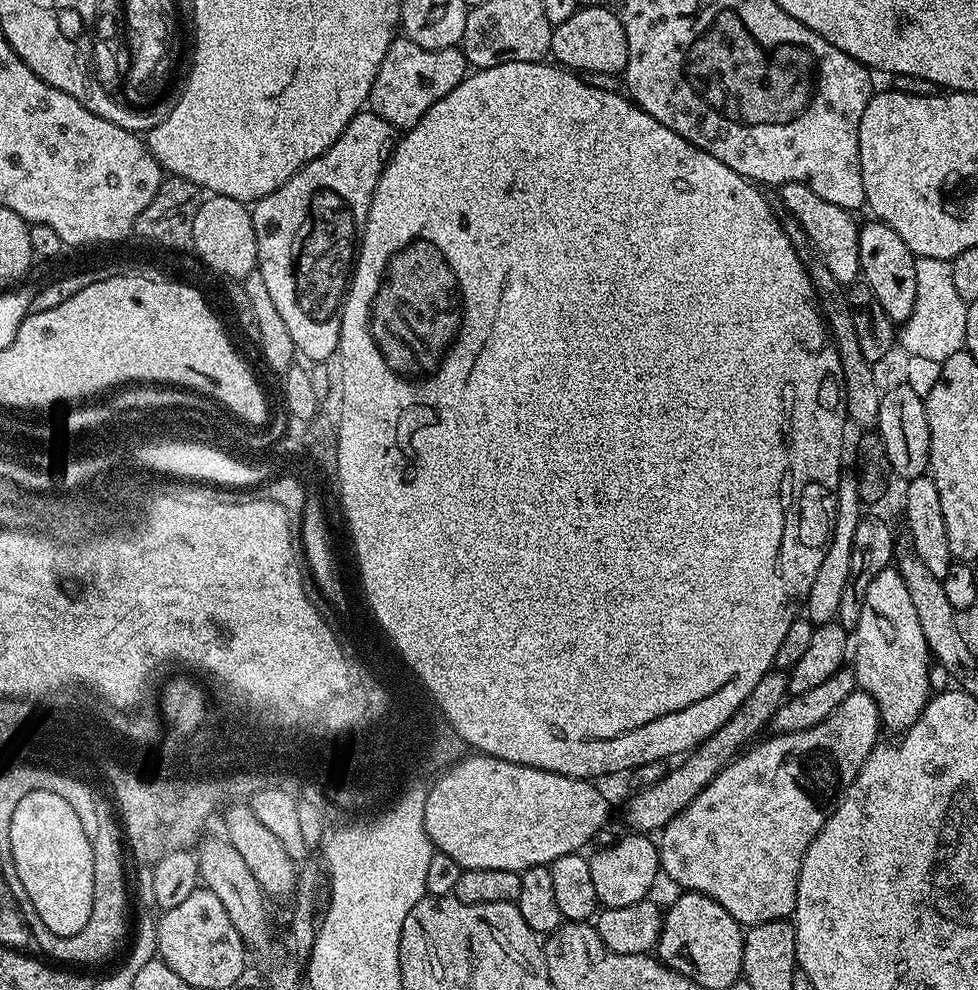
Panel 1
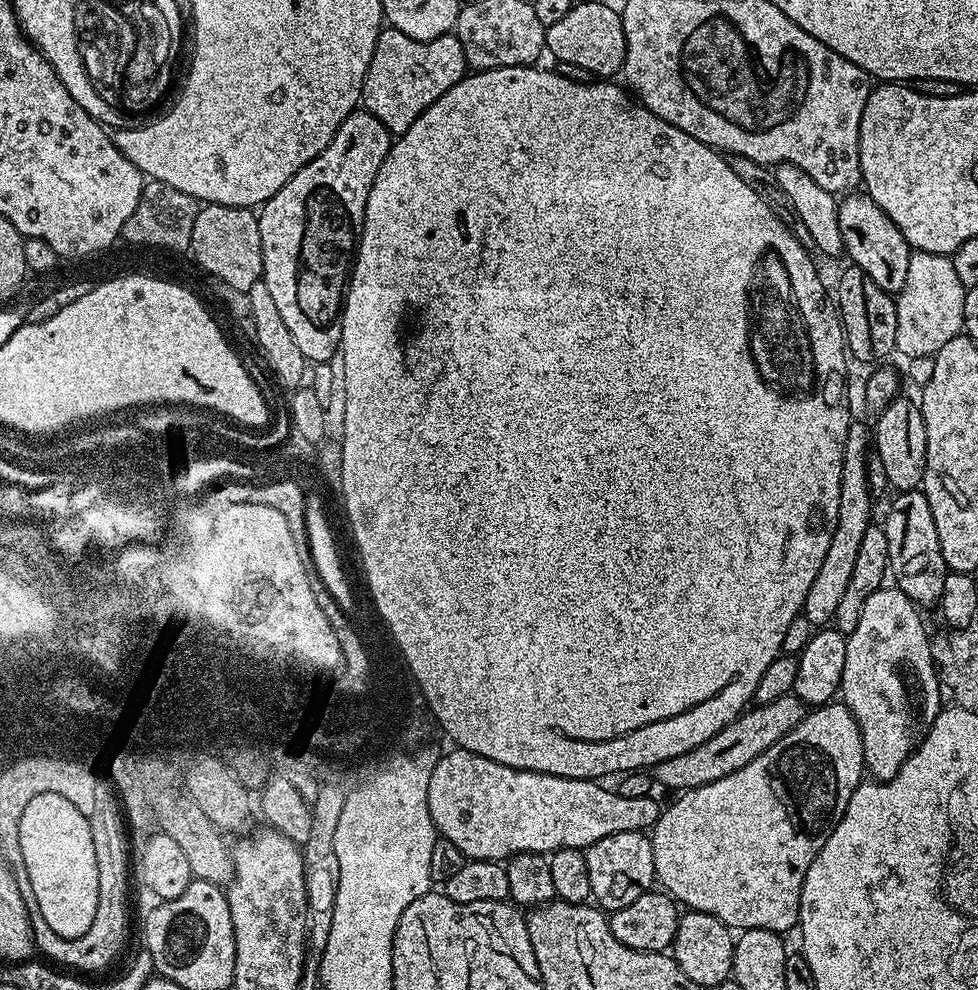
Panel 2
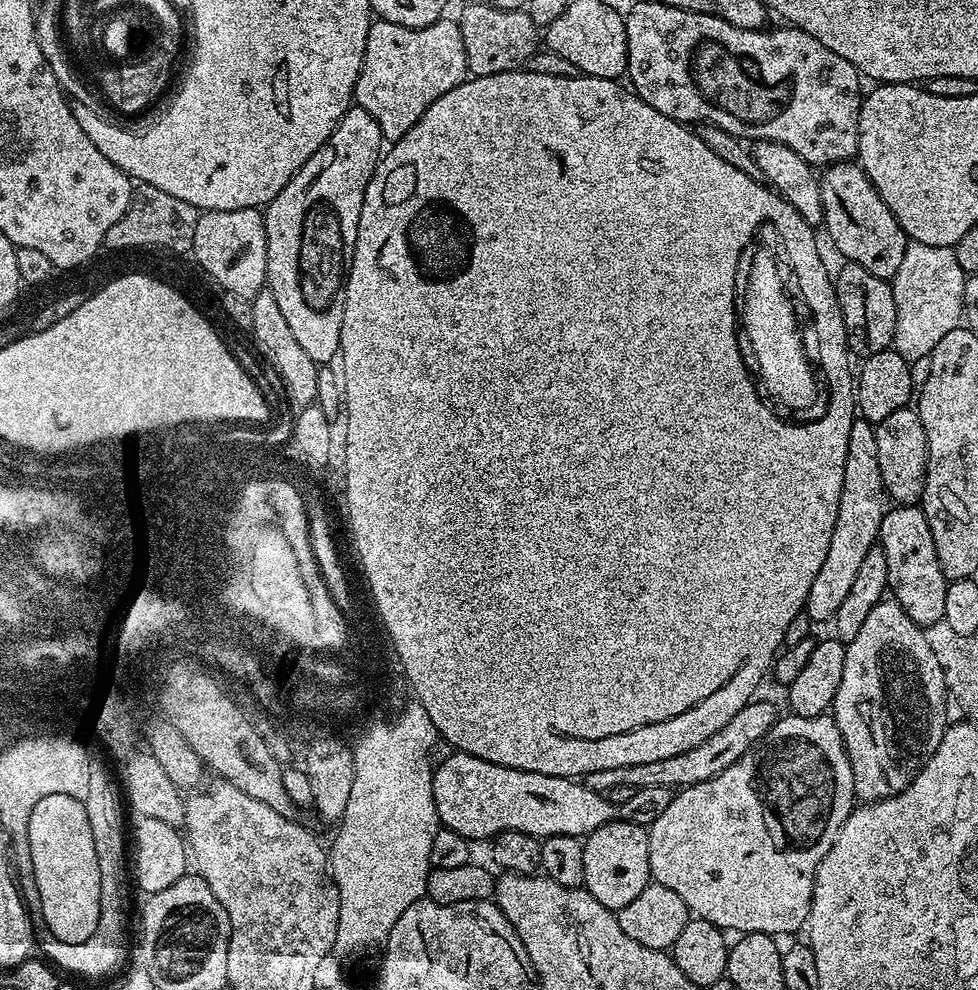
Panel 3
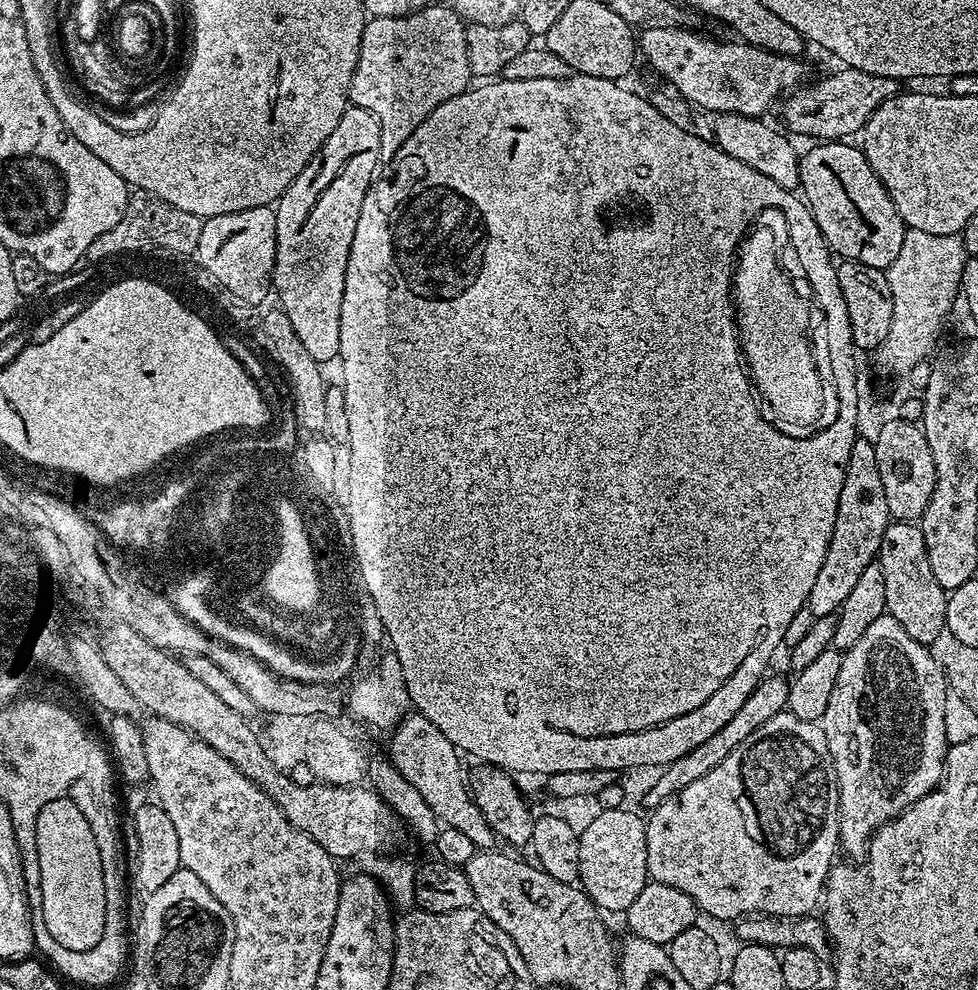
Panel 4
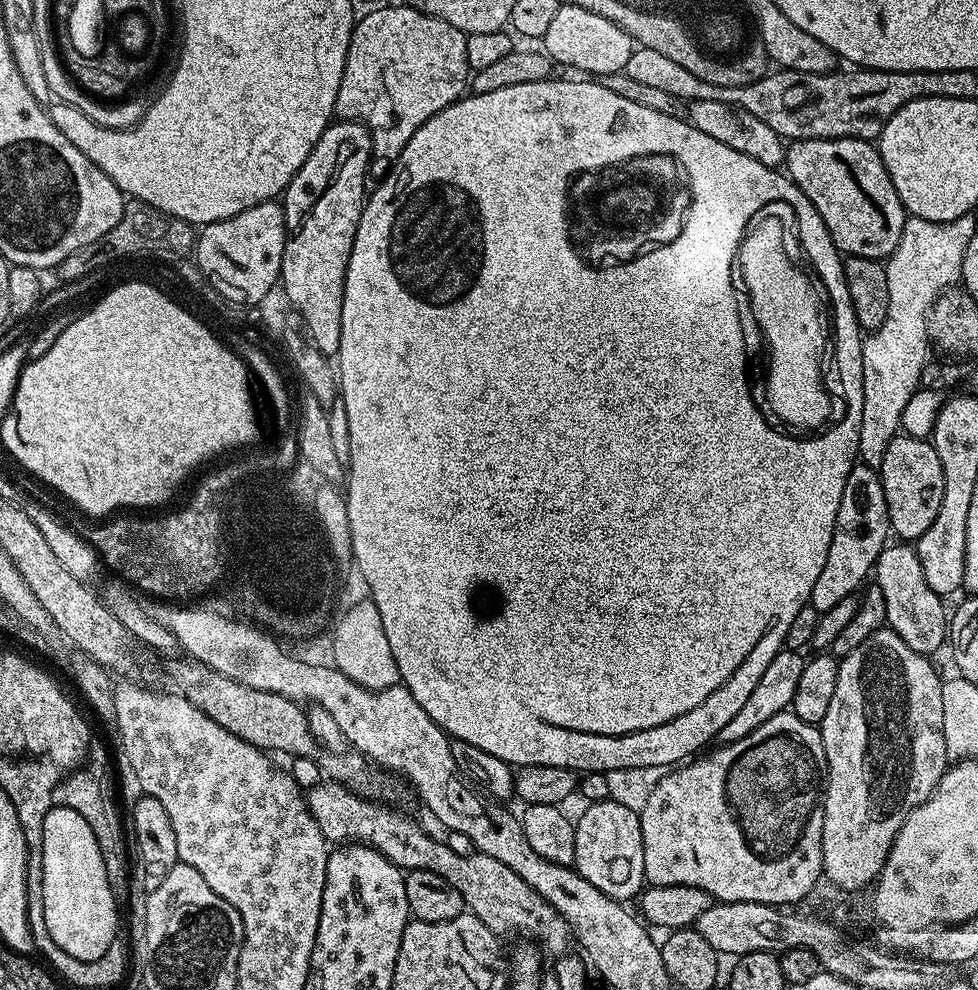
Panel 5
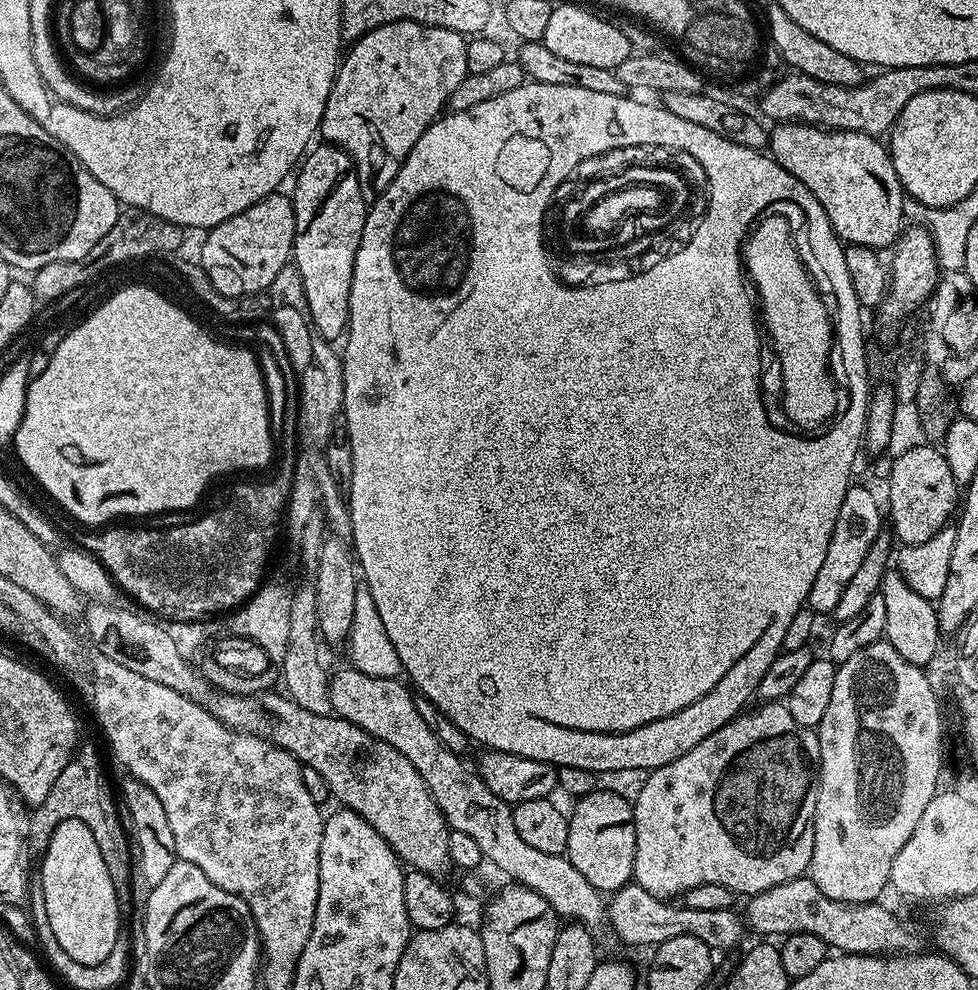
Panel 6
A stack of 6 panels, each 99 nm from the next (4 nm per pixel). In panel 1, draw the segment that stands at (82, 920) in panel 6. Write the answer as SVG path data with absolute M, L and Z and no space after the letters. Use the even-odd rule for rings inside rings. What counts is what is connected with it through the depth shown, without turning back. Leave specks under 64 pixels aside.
M50 790L26 794L10 818L10 850L38 918L56 936L78 934L91 914L94 854L85 821L74 814L74 806Z

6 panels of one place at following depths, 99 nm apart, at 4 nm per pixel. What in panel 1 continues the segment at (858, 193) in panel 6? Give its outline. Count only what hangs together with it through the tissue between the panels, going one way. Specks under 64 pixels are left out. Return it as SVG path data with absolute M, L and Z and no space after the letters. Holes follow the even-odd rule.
M879 222L864 224L860 229L858 238L858 254L860 255L860 274L863 283L874 290L874 298L882 302L882 310L894 322L903 322L910 318L914 310L914 293L918 290L918 270L916 269L917 257L912 251L890 230L890 226Z

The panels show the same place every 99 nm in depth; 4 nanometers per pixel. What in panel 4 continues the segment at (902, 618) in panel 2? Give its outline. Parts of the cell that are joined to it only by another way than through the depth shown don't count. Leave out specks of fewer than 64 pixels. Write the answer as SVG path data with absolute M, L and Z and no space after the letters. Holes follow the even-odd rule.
M887 614L878 618L862 639L842 655L842 670L822 727L830 746L830 758L838 782L840 803L840 848L845 857L863 861L868 855L872 835L895 816L901 816L918 798L930 794L944 778L944 760L948 757L948 696L950 689L944 669L934 662L929 645L914 642L898 622Z

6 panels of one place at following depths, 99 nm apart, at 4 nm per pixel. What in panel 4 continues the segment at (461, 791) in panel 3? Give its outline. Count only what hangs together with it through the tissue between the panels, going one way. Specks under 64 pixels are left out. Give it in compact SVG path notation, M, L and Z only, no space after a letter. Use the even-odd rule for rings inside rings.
M765 675L760 685L750 694L750 698L746 698L746 702L742 702L738 714L734 714L734 718L730 718L730 722L726 726L722 726L722 730L718 730L718 734L706 738L706 742L702 742L702 746L694 746L694 750L690 750L690 754L682 754L682 758L678 758L661 771L664 773L649 786L648 793L644 796L645 809L657 808L659 804L666 802L666 798L678 794L678 790L686 790L686 786L690 786L690 782L698 782L698 778L702 778L702 774L710 774L710 770L714 770L714 766L718 766L718 762L722 762L722 758L726 758L726 754L730 754L730 750L734 750L742 742L746 742L746 738L750 738L750 734L754 734L754 730L758 730L758 726L766 726L766 722L770 722L770 718L774 718L779 712L787 709L789 681L772 675Z

